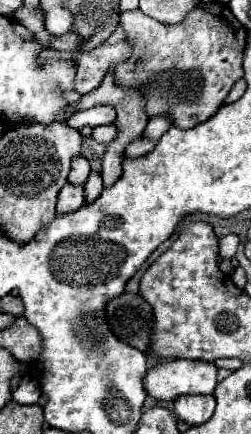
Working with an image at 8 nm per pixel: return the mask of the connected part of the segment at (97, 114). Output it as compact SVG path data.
M94 106L90 110L80 110L74 112L66 124L82 130L82 128L96 128L96 126L104 126L104 124L112 124L116 120L116 112L112 106Z

